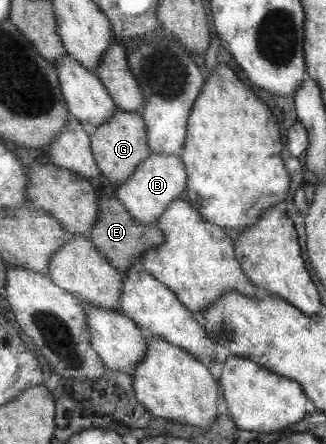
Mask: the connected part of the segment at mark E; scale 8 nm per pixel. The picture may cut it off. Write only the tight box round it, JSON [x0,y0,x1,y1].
[87,194,165,272]

